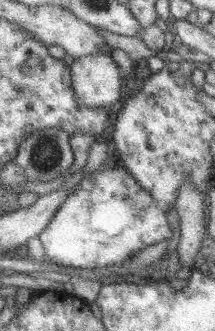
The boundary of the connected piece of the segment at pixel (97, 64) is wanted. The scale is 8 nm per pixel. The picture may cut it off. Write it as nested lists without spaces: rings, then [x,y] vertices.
[[[99,50],[75,59],[71,66],[73,88],[80,103],[107,108],[121,99],[125,80],[111,52]]]

